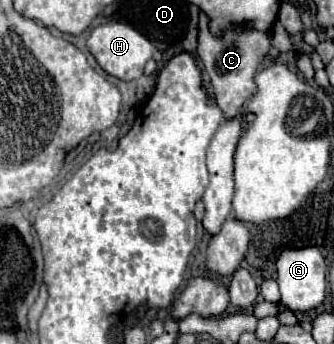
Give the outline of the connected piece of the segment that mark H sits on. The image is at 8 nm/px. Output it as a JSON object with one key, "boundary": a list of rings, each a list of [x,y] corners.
{"boundary":[[[122,21],[98,25],[86,39],[86,47],[106,73],[110,73],[112,77],[118,77],[122,81],[132,81],[132,79],[142,77],[144,65],[152,57],[152,51],[154,51],[152,43],[142,33],[138,33],[134,27],[130,27],[128,23],[122,23]]]}

